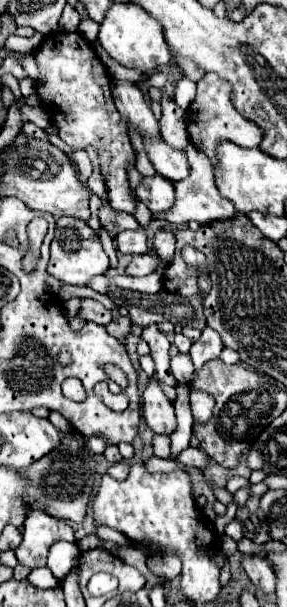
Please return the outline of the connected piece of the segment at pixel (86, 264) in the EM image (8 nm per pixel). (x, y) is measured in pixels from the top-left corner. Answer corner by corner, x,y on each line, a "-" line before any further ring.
58,218
56,222
56,234
50,246
50,264
48,264
48,274
56,276
64,284
74,284
74,286
86,286
94,276
106,274
108,270
108,256
102,250
100,238
96,232
88,226
86,220
78,218

